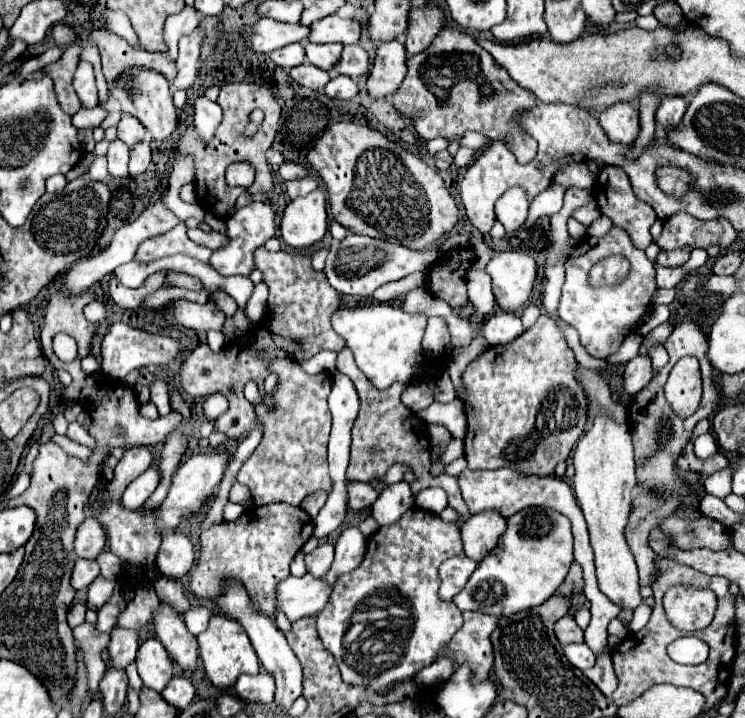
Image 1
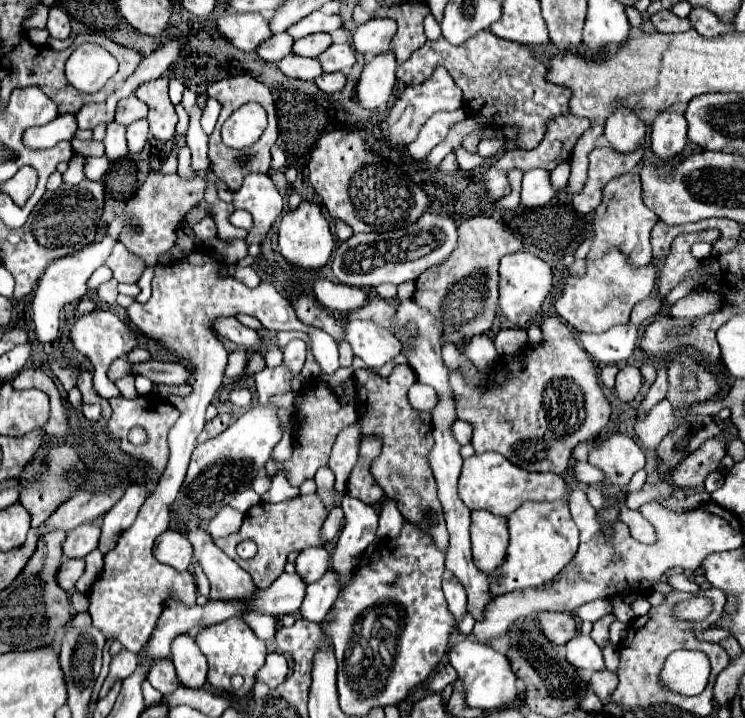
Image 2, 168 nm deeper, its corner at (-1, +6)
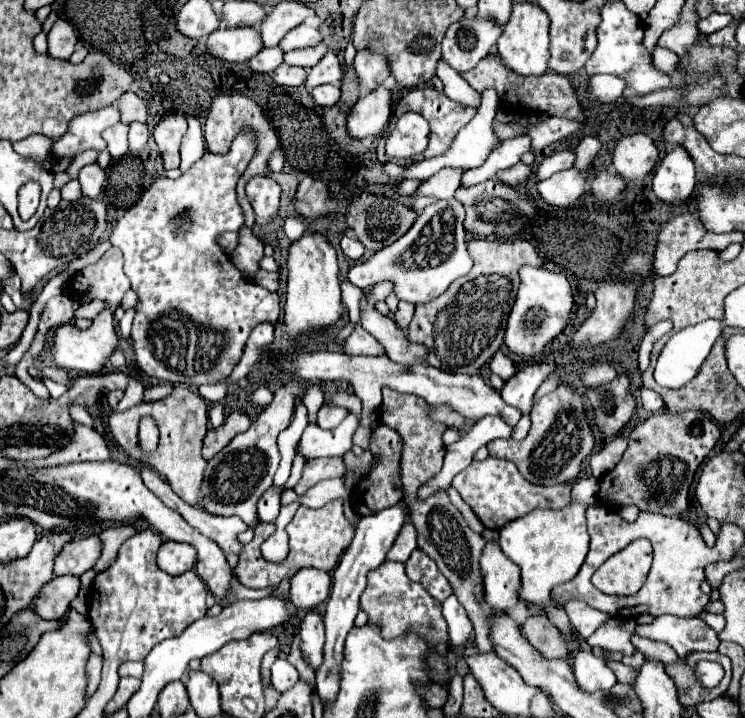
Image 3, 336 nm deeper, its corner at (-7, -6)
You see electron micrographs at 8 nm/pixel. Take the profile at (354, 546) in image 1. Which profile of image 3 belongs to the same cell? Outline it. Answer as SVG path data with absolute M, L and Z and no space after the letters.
M309 610L303 618L301 630L299 630L299 650L303 660L309 664L309 668L313 668L317 672L319 664L323 662L323 644L325 644L325 636L323 636L323 618L317 610Z

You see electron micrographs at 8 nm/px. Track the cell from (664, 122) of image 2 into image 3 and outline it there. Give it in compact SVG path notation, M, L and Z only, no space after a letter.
M671 148L653 176L653 192L657 200L679 204L689 200L695 188L695 166L683 148Z

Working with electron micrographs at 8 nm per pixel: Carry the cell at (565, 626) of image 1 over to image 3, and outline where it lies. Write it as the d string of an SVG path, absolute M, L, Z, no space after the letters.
M529 616L525 624L521 624L521 632L543 658L553 660L567 656L567 644L561 640L559 630L547 620L547 616Z

